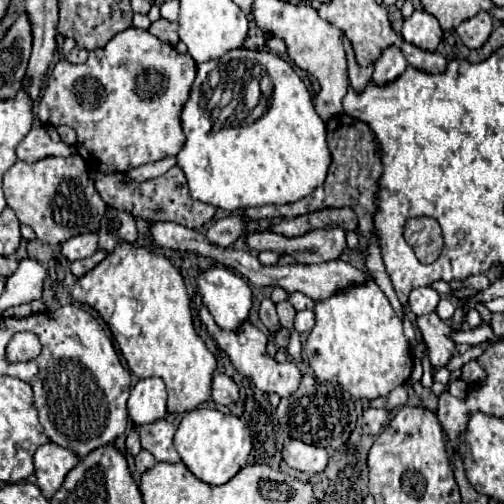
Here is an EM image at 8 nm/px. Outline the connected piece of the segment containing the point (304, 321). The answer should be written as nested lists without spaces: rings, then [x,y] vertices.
[[[298,311],[294,327],[298,333],[308,333],[314,327],[314,313],[312,311]]]

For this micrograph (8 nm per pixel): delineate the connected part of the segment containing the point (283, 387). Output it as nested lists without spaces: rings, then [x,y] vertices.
[[[200,309],[200,319],[202,319],[202,323],[204,323],[208,335],[210,335],[210,337],[216,341],[216,345],[228,355],[228,359],[232,361],[232,365],[236,367],[236,371],[238,371],[240,375],[244,375],[246,379],[250,379],[250,383],[252,383],[256,389],[260,389],[260,391],[264,391],[264,393],[276,393],[276,395],[280,395],[280,397],[288,397],[288,395],[292,395],[292,393],[298,389],[300,379],[302,379],[298,367],[296,367],[292,361],[278,363],[274,357],[270,357],[270,355],[266,353],[268,337],[266,337],[266,333],[262,333],[252,321],[244,321],[238,329],[226,331],[226,329],[222,329],[222,327],[218,327],[218,325],[214,323],[212,315],[210,315],[206,309]]]

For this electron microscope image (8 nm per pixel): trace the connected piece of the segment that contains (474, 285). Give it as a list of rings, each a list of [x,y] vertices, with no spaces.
[[[474,275],[474,277],[468,277],[466,281],[464,281],[470,289],[474,289],[474,291],[482,291],[482,289],[488,289],[492,283],[490,283],[490,279],[486,277],[486,275]]]

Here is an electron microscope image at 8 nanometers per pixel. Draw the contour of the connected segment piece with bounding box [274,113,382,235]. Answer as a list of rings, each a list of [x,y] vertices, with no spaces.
[[[340,113],[326,121],[326,141],[328,141],[328,147],[332,153],[332,165],[328,169],[326,181],[312,193],[312,201],[308,195],[302,201],[274,207],[274,217],[298,217],[298,215],[312,213],[316,209],[326,209],[326,207],[352,207],[354,213],[358,215],[358,223],[362,225],[362,233],[372,235],[376,181],[382,173],[382,163],[376,155],[374,135],[366,123],[354,119],[346,113]]]

